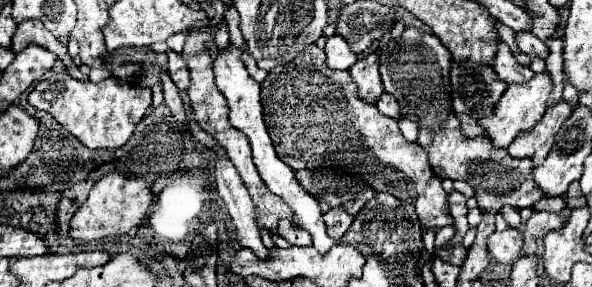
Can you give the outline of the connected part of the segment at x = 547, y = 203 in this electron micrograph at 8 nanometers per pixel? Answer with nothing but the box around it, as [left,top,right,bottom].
[534,197,566,212]

